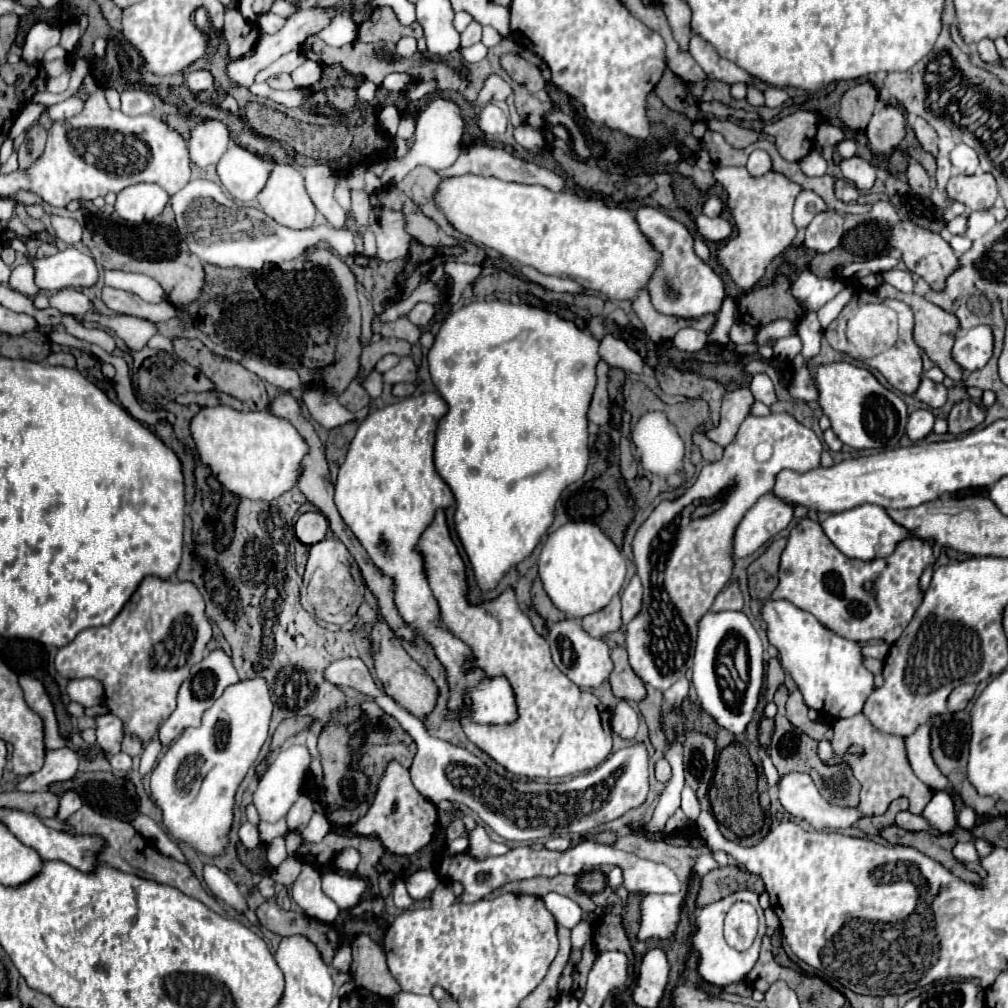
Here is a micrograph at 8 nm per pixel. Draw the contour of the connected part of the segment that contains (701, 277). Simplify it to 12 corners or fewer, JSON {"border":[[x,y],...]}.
{"border":[[654,207],[636,223],[660,253],[648,283],[662,315],[718,313],[722,279],[682,223]]}

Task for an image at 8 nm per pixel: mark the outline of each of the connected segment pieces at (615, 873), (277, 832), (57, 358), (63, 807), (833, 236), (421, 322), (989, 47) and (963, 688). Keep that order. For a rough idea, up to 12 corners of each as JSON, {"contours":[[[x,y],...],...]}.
{"contours":[[[612,867],[608,885],[616,893],[624,887],[624,869]],[[284,819],[276,823],[258,823],[260,839],[270,843],[288,831]],[[52,353],[50,365],[76,367],[70,353]],[[68,791],[60,799],[58,819],[68,819],[82,807],[80,797]],[[818,213],[806,227],[804,245],[832,251],[844,233],[844,217]],[[416,303],[408,313],[414,325],[424,327],[434,315],[434,305]],[[980,41],[978,53],[984,63],[1002,61],[992,41]],[[974,683],[960,685],[948,697],[948,709],[964,709],[976,693]]]}

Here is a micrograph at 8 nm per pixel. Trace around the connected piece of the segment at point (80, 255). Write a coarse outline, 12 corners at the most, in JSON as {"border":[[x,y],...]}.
{"border":[[20,239],[10,243],[34,267],[44,291],[90,287],[98,269],[90,253],[68,247],[30,257]]}

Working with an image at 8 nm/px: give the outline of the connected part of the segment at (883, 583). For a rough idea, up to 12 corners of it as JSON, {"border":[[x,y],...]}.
{"border":[[800,519],[770,597],[844,639],[892,645],[932,545],[850,559]]}

